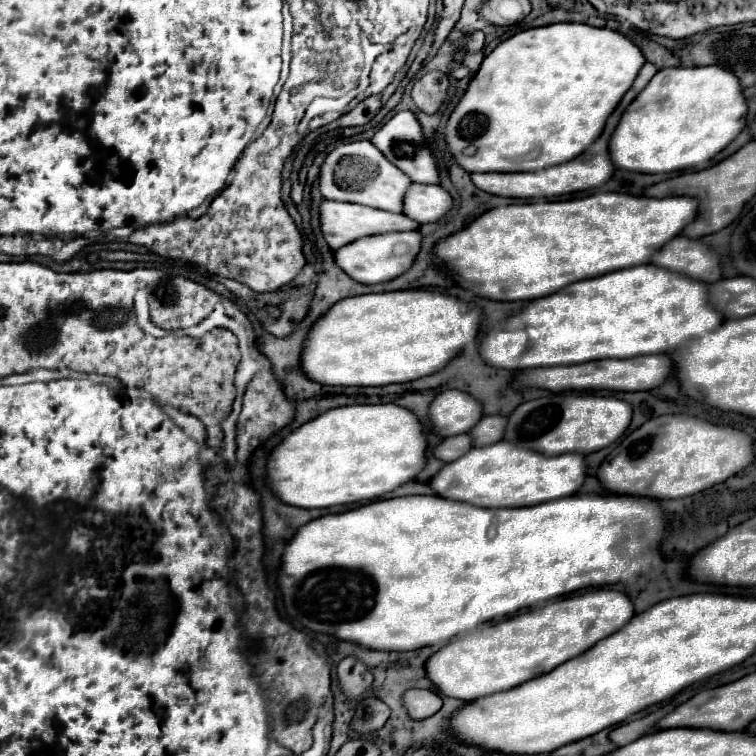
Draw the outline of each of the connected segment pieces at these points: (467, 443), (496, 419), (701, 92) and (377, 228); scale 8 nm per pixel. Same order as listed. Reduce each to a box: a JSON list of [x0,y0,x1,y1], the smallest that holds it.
[[435,435,471,463],[469,415,507,447],[609,65,747,173],[319,201,419,251]]

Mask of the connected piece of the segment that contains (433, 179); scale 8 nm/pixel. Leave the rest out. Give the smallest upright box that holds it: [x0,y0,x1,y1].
[371,111,439,183]

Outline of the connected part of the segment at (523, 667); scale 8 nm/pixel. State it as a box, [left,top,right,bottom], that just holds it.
[425,589,633,701]

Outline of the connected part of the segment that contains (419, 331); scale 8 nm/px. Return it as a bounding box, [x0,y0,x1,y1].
[301,291,481,387]

